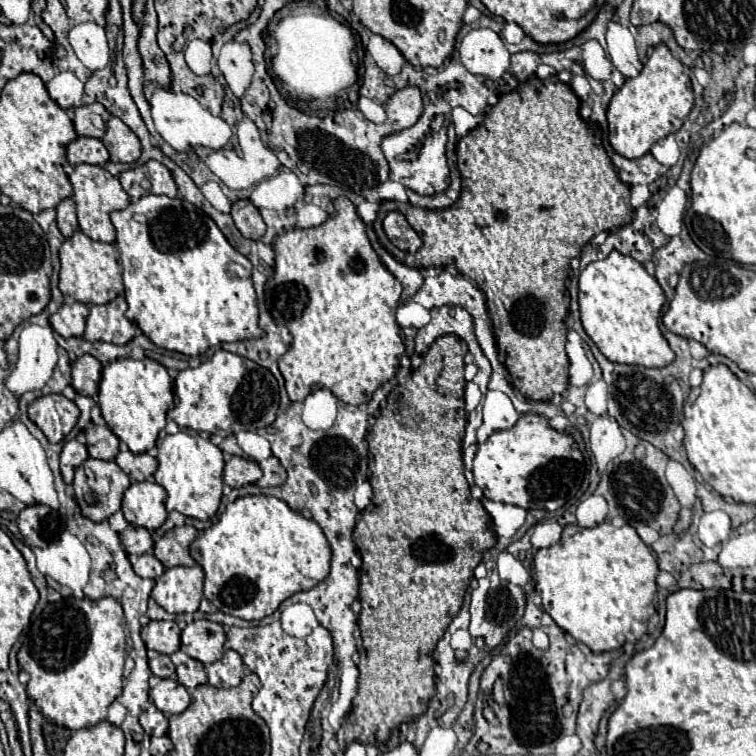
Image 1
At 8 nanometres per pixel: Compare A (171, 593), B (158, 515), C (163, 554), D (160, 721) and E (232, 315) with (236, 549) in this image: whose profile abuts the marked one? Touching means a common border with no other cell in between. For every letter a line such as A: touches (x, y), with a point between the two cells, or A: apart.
A: touches (204, 577)
B: apart
C: touches (189, 549)
D: apart
E: apart

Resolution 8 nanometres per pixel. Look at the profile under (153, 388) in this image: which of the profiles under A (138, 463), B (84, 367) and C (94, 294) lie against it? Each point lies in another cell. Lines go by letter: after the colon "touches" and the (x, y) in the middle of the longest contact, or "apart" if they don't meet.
A: touches (131, 450)
B: touches (100, 378)
C: apart

